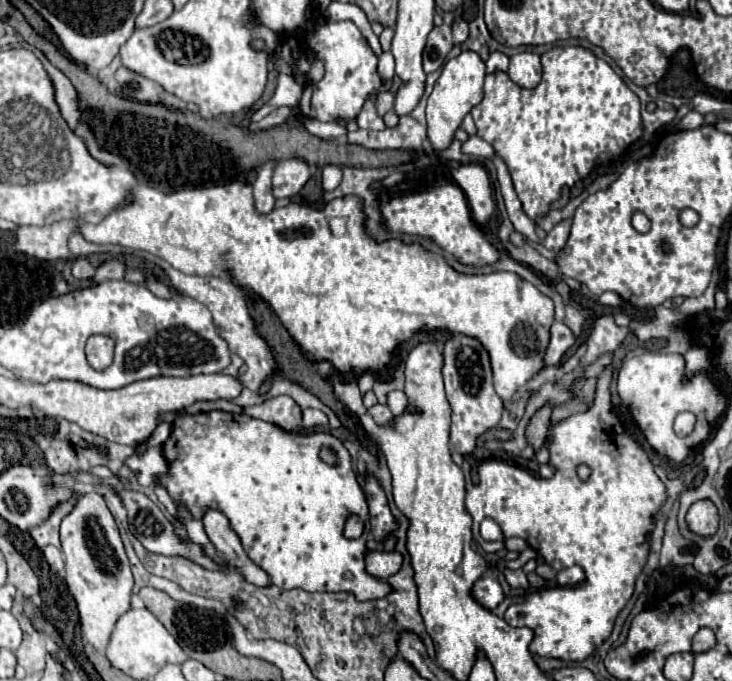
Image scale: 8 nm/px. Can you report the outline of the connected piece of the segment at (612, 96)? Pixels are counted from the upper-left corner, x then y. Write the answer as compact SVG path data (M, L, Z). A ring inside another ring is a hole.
M555 46L541 54L543 78L535 88L521 88L509 80L507 72L485 76L485 98L471 110L477 136L489 142L511 174L513 188L521 200L523 212L537 220L549 212L551 202L561 198L563 188L573 188L591 174L597 164L617 160L643 134L641 104L637 94L621 80L613 68L583 46Z

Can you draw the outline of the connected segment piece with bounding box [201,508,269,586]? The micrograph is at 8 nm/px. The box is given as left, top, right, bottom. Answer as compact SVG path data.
M207 508L205 516L201 518L205 532L209 536L209 540L213 542L213 546L217 548L217 552L221 552L221 556L237 570L241 572L247 582L257 584L257 586L269 586L269 578L267 574L249 560L249 556L245 556L245 550L241 546L239 536L233 532L227 516L217 510L217 508Z

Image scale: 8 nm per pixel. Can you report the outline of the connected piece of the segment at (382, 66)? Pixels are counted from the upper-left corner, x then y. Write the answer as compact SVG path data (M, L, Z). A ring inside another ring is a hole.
M387 50L387 52L381 54L381 58L379 58L379 72L381 72L383 80L389 80L389 78L395 76L395 64L393 64L391 50Z

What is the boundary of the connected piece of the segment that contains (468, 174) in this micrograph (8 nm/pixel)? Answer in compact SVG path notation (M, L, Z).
M465 164L461 168L449 170L449 178L465 192L473 212L473 220L477 224L485 224L495 210L491 184L485 168L481 164Z

